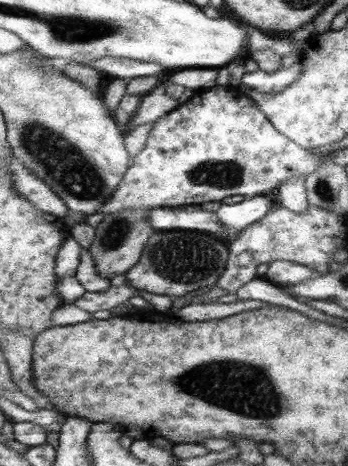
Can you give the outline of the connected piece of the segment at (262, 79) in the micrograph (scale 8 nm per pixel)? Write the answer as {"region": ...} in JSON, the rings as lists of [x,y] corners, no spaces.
{"region":[[[300,58],[288,70],[280,68],[276,72],[266,72],[259,68],[257,71],[247,72],[240,80],[240,83],[265,93],[277,93],[292,84],[301,75],[302,69],[303,59]]]}

